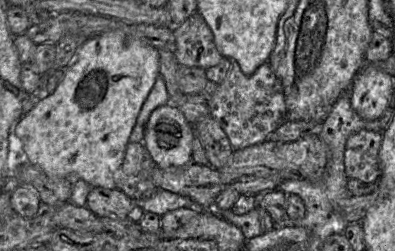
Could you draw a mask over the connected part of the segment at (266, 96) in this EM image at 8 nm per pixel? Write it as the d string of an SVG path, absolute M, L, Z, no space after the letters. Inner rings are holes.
M236 61L208 101L210 115L220 124L233 150L240 150L268 140L268 135L286 121L286 104L279 78L265 62L252 75L245 75Z

